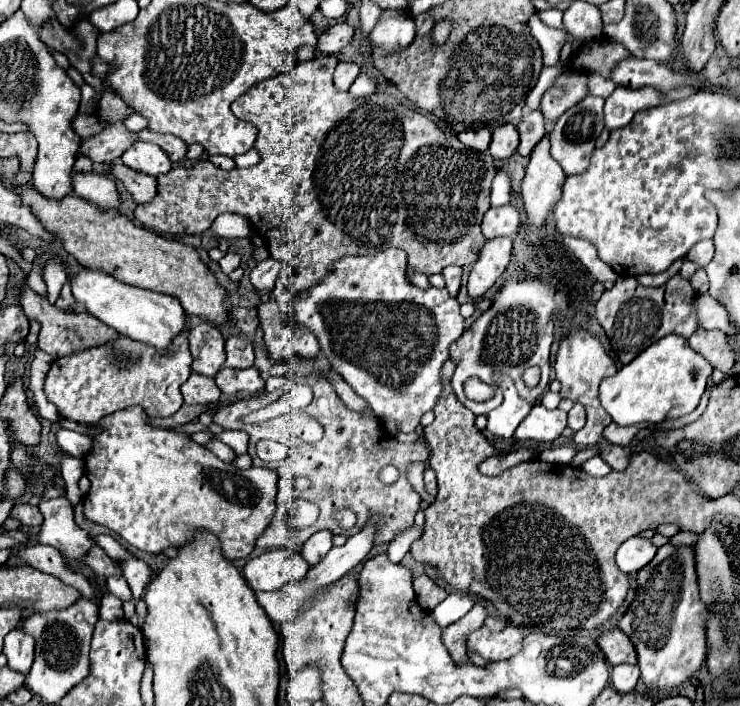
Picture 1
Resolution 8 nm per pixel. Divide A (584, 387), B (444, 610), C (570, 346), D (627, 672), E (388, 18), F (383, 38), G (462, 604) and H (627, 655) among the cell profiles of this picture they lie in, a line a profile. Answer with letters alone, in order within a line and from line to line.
A C
B G
D
E F
H

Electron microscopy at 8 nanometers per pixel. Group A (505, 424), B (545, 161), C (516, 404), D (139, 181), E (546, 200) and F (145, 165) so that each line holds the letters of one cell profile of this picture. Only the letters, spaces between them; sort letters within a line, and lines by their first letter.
A C
B E
D
F

